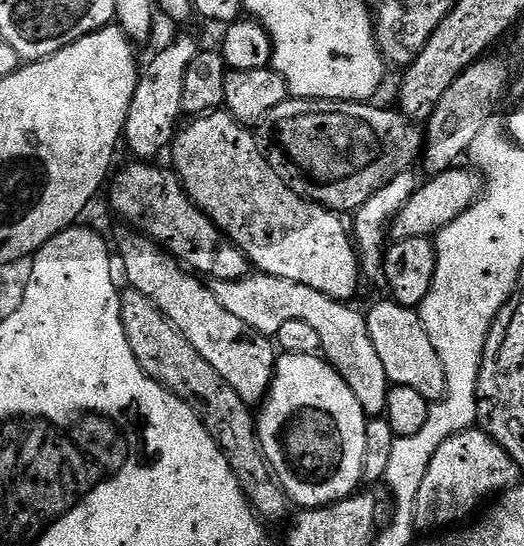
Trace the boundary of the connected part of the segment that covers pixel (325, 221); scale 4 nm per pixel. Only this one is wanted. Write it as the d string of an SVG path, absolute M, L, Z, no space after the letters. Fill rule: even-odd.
M218 110L190 120L193 121L186 128L184 125L173 137L171 168L180 176L181 187L193 199L193 203L211 218L214 226L232 244L237 244L239 250L243 250L258 273L311 286L311 290L319 290L319 294L327 294L333 300L352 301L361 271L346 221L344 224L341 221L344 219L338 213L329 211L322 204L314 204L312 200L304 200L295 194L291 186L287 186L287 182L283 182L283 178L269 165L256 135L246 125L238 124L228 112Z

